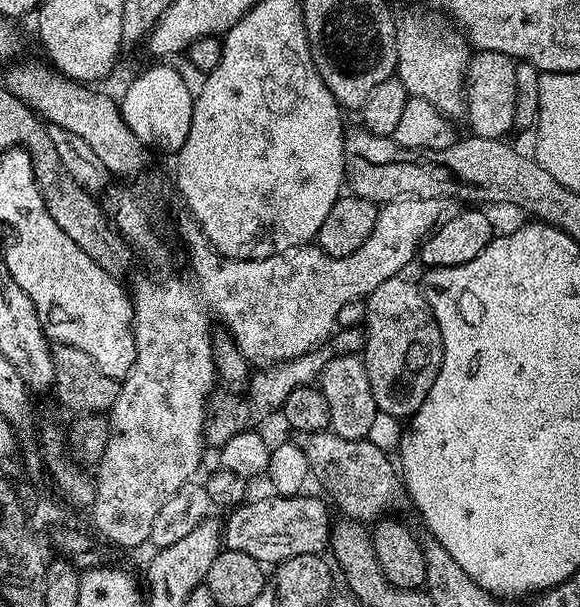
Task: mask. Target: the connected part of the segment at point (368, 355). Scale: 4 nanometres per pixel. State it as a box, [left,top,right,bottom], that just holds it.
[361,275,443,418]

